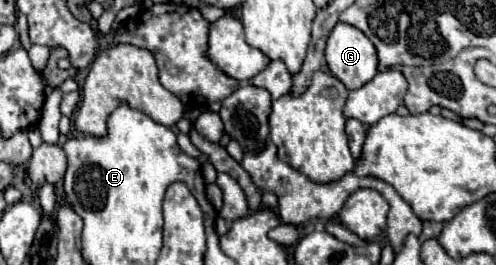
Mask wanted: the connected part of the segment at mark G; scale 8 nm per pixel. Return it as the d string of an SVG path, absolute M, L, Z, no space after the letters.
M336 23L326 43L326 63L334 77L348 89L360 89L378 73L378 57L372 41L356 27Z

